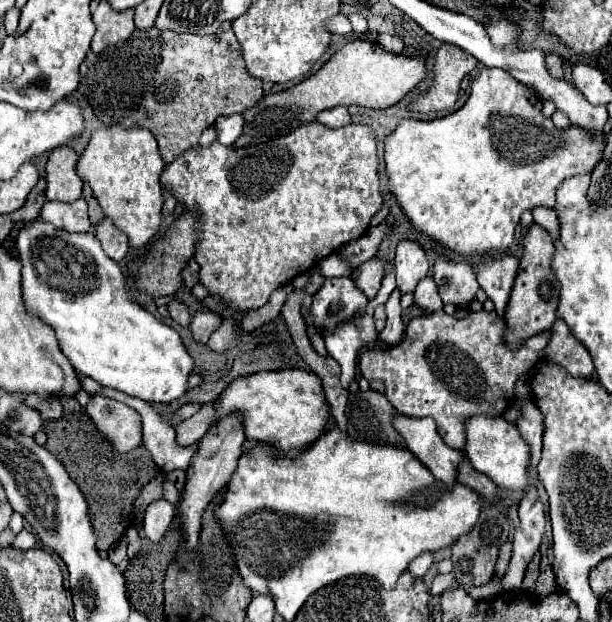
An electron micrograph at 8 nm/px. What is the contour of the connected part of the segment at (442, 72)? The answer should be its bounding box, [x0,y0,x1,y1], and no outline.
[411,44,477,110]

